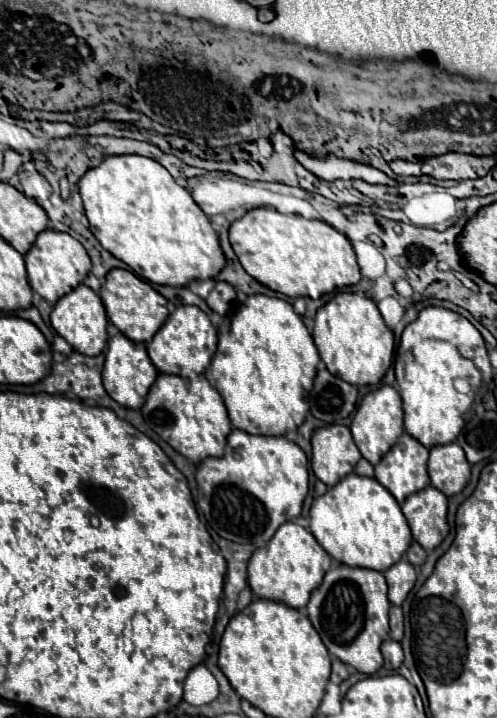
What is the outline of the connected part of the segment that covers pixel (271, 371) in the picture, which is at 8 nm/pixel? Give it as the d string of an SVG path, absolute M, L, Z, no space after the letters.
M253 294L219 326L219 346L211 360L211 376L235 428L249 430L249 434L283 436L289 430L297 430L309 412L309 392L313 388L317 364L319 350L293 306L275 296Z

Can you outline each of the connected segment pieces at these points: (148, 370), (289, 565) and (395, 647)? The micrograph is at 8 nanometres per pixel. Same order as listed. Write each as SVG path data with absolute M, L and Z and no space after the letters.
M121 332L109 340L107 354L105 354L105 368L103 368L103 386L115 402L119 402L125 408L139 410L143 406L145 394L149 392L149 386L155 382L155 378L157 378L157 368L153 366L151 358L147 356L145 344L131 342Z
M285 522L273 538L265 546L257 548L249 558L249 586L259 598L281 598L281 602L289 602L289 606L305 608L311 590L321 584L321 574L325 574L329 566L331 556L307 528L295 522Z
M383 640L381 644L381 654L383 654L383 660L385 660L385 668L391 668L391 670L397 670L403 662L403 650L401 650L401 644L395 642L395 640Z

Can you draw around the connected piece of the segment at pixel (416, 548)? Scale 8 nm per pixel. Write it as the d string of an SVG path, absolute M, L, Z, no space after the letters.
M411 542L411 546L407 548L405 558L407 558L413 566L421 566L421 564L425 562L425 558L427 558L427 552L425 552L417 542Z

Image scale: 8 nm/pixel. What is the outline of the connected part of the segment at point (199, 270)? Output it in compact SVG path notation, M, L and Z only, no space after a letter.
M139 154L105 156L99 166L89 168L81 176L77 186L93 236L107 252L125 262L139 278L151 284L187 286L191 280L215 278L217 270L225 266L225 258L221 258L221 246L209 218L201 214L201 208L193 202L191 194L179 186L173 176L153 158Z

